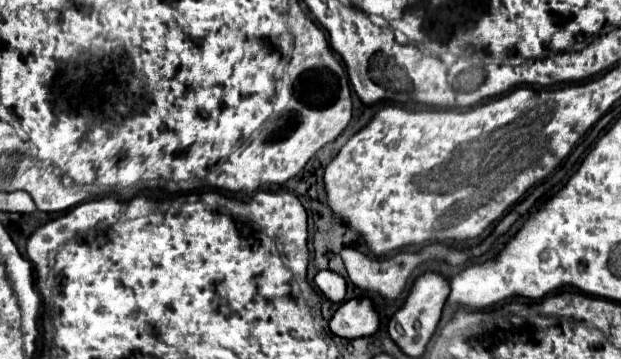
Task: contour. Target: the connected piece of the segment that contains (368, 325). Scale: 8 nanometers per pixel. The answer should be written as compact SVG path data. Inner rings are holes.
M352 298L344 302L330 320L332 334L340 338L372 336L380 326L380 318L368 298Z

